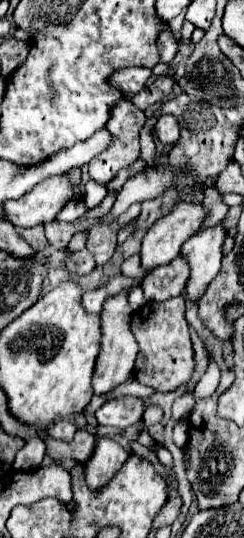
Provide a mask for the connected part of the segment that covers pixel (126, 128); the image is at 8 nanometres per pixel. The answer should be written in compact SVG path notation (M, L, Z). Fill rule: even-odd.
M126 97L110 109L110 121L104 129L112 135L112 141L108 149L104 149L88 163L88 173L94 181L108 183L120 169L130 167L138 159L138 139L144 121L144 113Z

